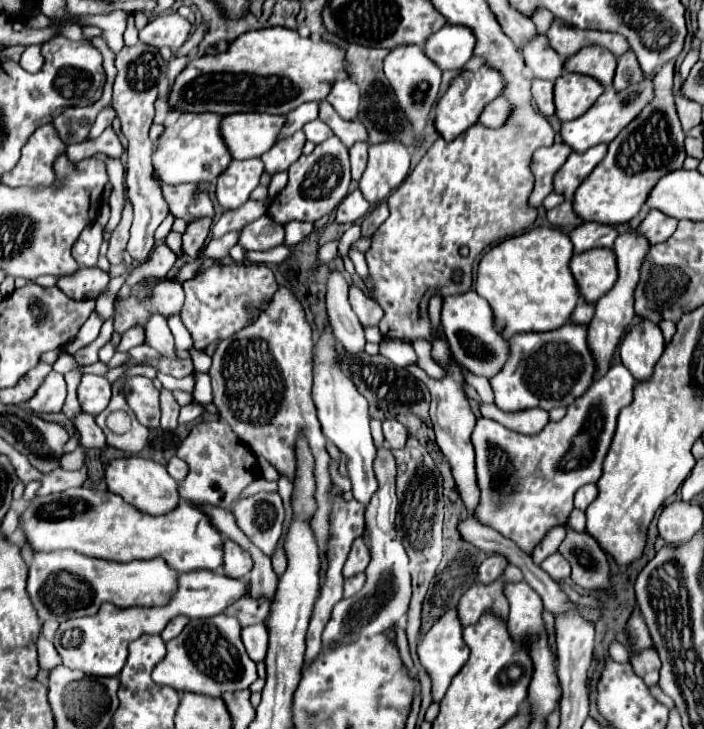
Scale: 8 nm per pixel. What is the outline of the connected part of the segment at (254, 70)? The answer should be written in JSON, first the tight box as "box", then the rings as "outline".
{"box":[168,26,344,114],"outline":[[[274,26],[240,34],[228,44],[226,52],[200,56],[178,74],[168,94],[168,104],[174,110],[184,112],[214,112],[214,114],[234,114],[234,112],[266,112],[266,114],[288,114],[304,102],[324,100],[336,80],[336,74],[344,72],[344,52],[330,42],[302,38],[296,30]]]}

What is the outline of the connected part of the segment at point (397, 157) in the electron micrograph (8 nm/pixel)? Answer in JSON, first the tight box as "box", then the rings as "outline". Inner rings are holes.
{"box":[360,140,410,206],"outline":[[[388,140],[386,144],[370,144],[368,164],[360,178],[360,192],[376,206],[388,198],[410,172],[410,152],[404,144]]]}

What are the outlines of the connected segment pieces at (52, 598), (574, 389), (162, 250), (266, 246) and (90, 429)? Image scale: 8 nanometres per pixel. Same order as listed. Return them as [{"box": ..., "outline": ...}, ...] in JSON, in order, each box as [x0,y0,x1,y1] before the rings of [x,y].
[{"box":[26,550,178,622],"outline":[[[74,550],[66,552],[34,552],[28,554],[26,590],[40,620],[64,622],[74,616],[94,616],[104,602],[120,608],[128,606],[162,606],[172,600],[178,574],[168,568],[162,558],[134,562],[106,562],[82,556]]]},{"box":[490,324,596,412],"outline":[[[564,324],[552,332],[526,332],[510,338],[510,360],[490,382],[496,394],[496,406],[504,412],[528,408],[568,408],[596,376],[594,356],[586,344],[588,324]]]},{"box":[126,244,176,286],"outline":[[[166,244],[156,246],[151,255],[152,258],[144,262],[140,268],[136,268],[136,270],[130,274],[130,278],[126,280],[126,284],[134,286],[134,284],[138,284],[142,278],[146,278],[146,276],[150,276],[150,274],[162,278],[162,276],[168,274],[168,270],[170,270],[170,268],[174,266],[174,262],[176,262],[174,252],[172,252]]]},{"box":[238,216,284,252],"outline":[[[262,216],[256,222],[242,228],[238,244],[242,244],[246,250],[258,250],[258,252],[270,250],[274,246],[282,246],[284,226],[272,222],[268,216]]]},{"box":[72,412,108,450],"outline":[[[80,412],[72,422],[80,430],[80,436],[82,436],[80,442],[82,442],[84,448],[100,448],[102,450],[102,448],[108,446],[104,432],[94,422],[94,416],[90,416],[86,412]]]}]

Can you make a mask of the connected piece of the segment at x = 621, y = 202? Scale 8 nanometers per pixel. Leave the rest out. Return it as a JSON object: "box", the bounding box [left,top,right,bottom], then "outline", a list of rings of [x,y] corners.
{"box":[572,60,686,224],"outline":[[[674,60],[664,64],[654,76],[656,98],[640,112],[638,120],[632,120],[614,142],[608,144],[606,158],[592,170],[592,174],[578,186],[572,198],[574,212],[590,222],[602,224],[622,224],[634,218],[644,200],[648,198],[650,188],[668,172],[680,170],[686,158],[684,152],[684,130],[680,126],[674,96],[672,96],[672,76]]]}

